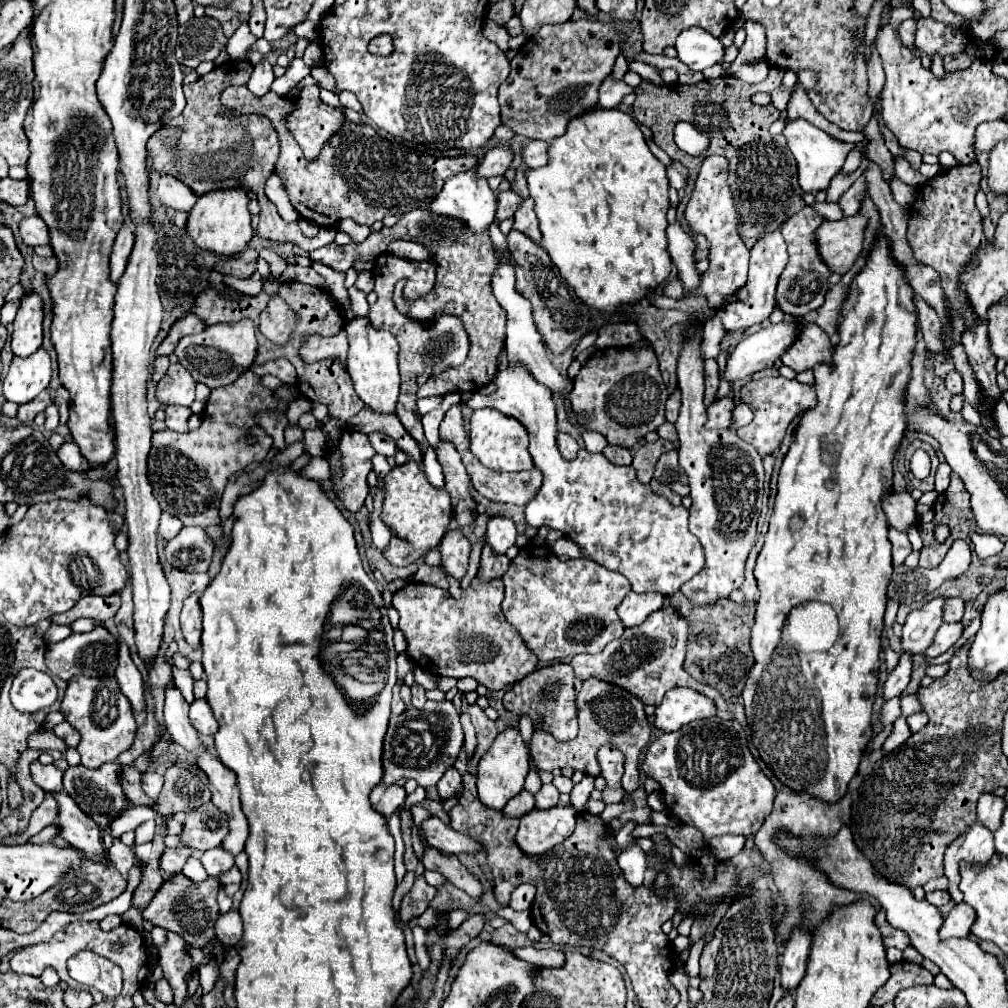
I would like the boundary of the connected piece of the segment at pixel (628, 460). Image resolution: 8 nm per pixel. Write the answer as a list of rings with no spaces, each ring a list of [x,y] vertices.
[[[608,445],[604,450],[604,454],[608,456],[610,462],[618,465],[631,465],[633,461],[630,450],[620,446]]]

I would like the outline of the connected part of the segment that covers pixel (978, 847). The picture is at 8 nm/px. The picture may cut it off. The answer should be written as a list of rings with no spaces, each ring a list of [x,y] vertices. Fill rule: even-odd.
[[[976,824],[968,828],[966,834],[958,836],[944,854],[944,866],[946,866],[946,878],[950,880],[948,892],[956,902],[962,902],[962,892],[958,890],[960,874],[958,874],[958,862],[966,860],[970,864],[986,864],[990,856],[994,854],[994,834],[982,826]]]

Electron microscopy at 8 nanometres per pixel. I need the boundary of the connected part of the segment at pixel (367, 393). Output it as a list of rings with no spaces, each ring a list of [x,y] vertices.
[[[354,318],[346,324],[348,334],[348,374],[354,382],[354,390],[360,396],[360,400],[372,408],[374,412],[382,414],[396,414],[396,402],[400,392],[400,374],[398,374],[398,342],[390,332],[376,330],[370,326],[366,318]]]

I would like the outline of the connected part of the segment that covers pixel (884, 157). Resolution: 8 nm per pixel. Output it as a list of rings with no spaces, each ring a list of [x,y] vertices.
[[[881,94],[880,100],[875,104],[875,108],[872,115],[872,120],[868,122],[866,126],[866,136],[870,136],[870,146],[866,148],[866,154],[870,160],[874,160],[880,168],[882,168],[882,176],[884,180],[888,182],[890,176],[894,176],[894,168],[892,168],[892,154],[888,152],[888,148],[884,146],[884,138],[880,134],[880,128],[878,128],[878,122],[876,122],[876,114],[881,111]]]

